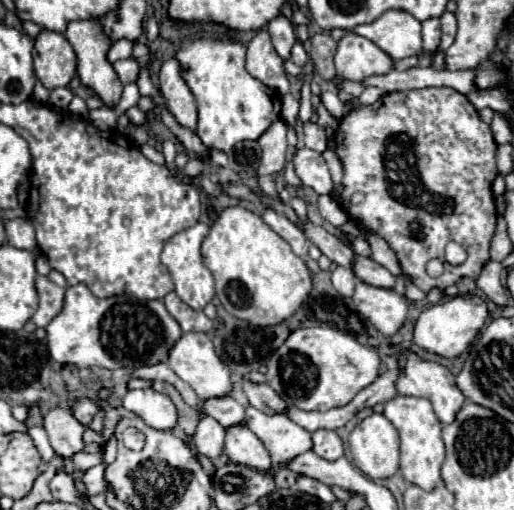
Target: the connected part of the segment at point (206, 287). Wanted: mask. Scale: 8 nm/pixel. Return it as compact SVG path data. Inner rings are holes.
M198 222L196 226L186 228L186 230L178 232L176 236L172 236L164 244L164 252L162 252L162 262L164 262L164 266L172 274L172 280L174 280L174 286L176 286L176 294L188 306L192 306L196 310L202 310L214 298L214 276L204 266L202 254L200 254L200 244L202 244L202 240L204 240L206 234L208 234L208 226L202 224L202 222Z

